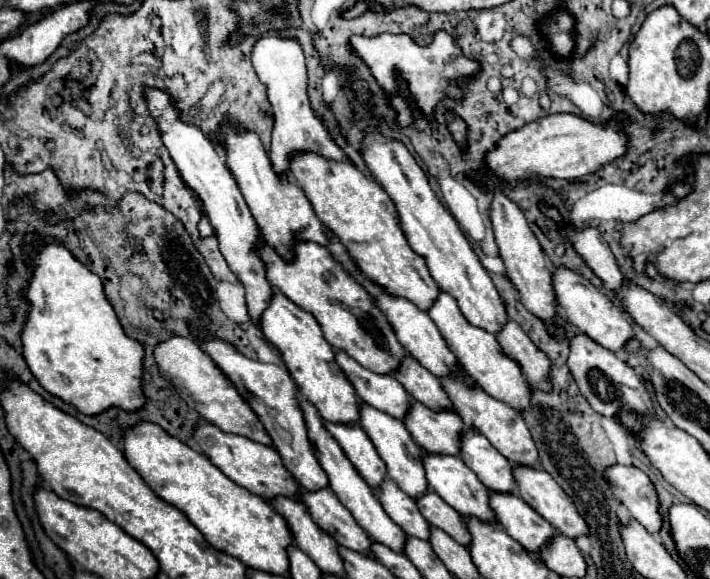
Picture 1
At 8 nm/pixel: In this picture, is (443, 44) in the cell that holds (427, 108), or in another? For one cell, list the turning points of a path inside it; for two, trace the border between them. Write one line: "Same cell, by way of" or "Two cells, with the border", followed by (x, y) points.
Same cell, by way of (436, 76)

